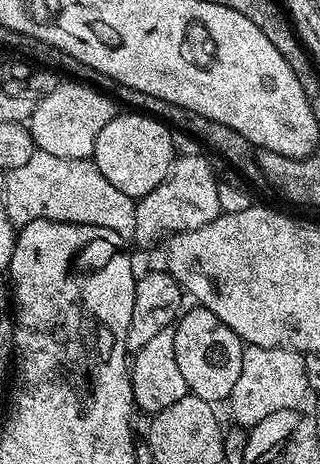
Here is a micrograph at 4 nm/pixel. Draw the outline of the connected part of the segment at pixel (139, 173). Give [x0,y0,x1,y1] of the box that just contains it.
[90,111,174,199]

